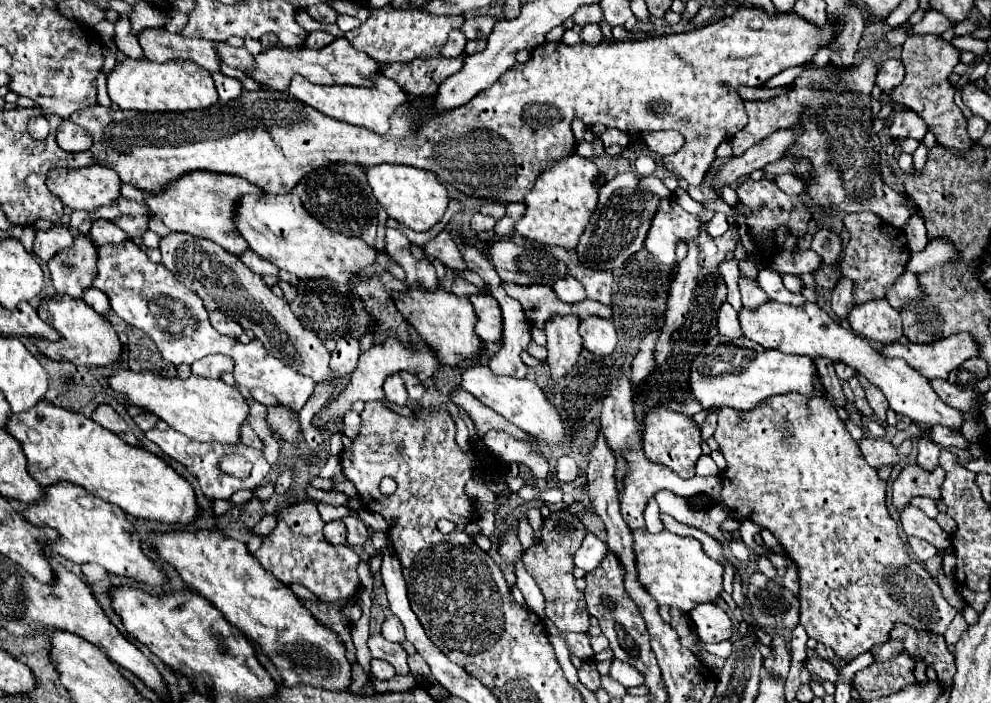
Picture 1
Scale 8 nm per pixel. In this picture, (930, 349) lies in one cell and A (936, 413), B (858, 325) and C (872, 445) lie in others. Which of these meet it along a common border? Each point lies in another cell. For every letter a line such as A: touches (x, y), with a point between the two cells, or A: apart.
A: touches (907, 364)
B: touches (888, 343)
C: apart

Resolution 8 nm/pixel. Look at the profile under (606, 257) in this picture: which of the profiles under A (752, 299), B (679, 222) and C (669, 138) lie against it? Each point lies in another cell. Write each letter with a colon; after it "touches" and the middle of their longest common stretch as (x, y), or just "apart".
A: apart
B: touches (650, 225)
C: apart

